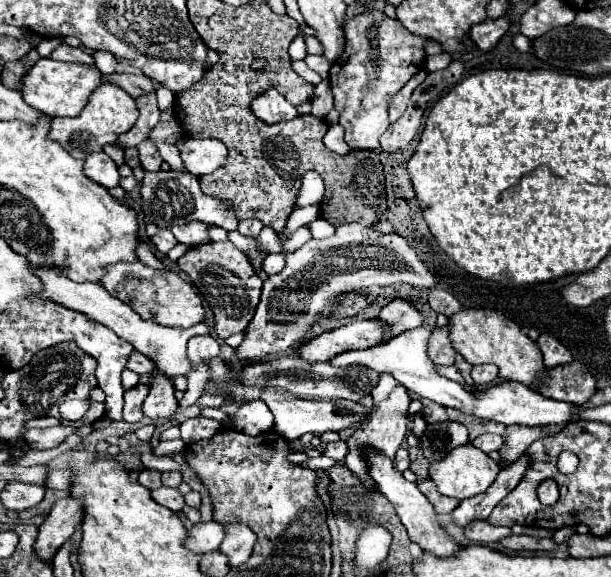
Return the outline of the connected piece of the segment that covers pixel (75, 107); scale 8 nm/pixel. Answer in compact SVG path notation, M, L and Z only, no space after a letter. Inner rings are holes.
M38 59L36 65L26 73L26 79L22 81L22 95L26 95L26 103L34 107L36 111L42 111L50 117L76 117L80 111L86 107L92 91L102 83L102 73L98 71L96 65L86 65L86 63L62 63L54 59Z

